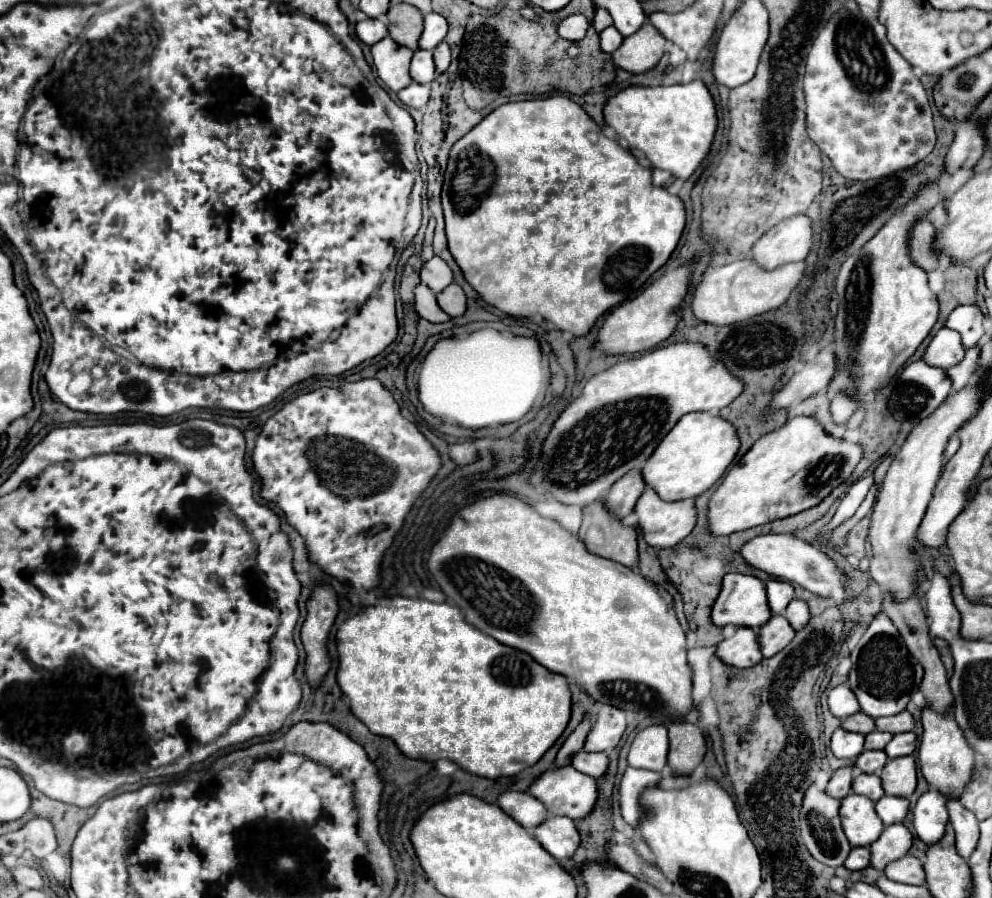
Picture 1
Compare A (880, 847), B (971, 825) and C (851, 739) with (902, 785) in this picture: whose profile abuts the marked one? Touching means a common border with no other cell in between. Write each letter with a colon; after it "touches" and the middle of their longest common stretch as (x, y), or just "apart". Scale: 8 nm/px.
A: apart
B: apart
C: apart

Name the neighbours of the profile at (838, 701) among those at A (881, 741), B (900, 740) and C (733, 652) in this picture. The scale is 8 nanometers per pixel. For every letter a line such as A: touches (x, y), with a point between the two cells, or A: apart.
A: apart
B: apart
C: apart

